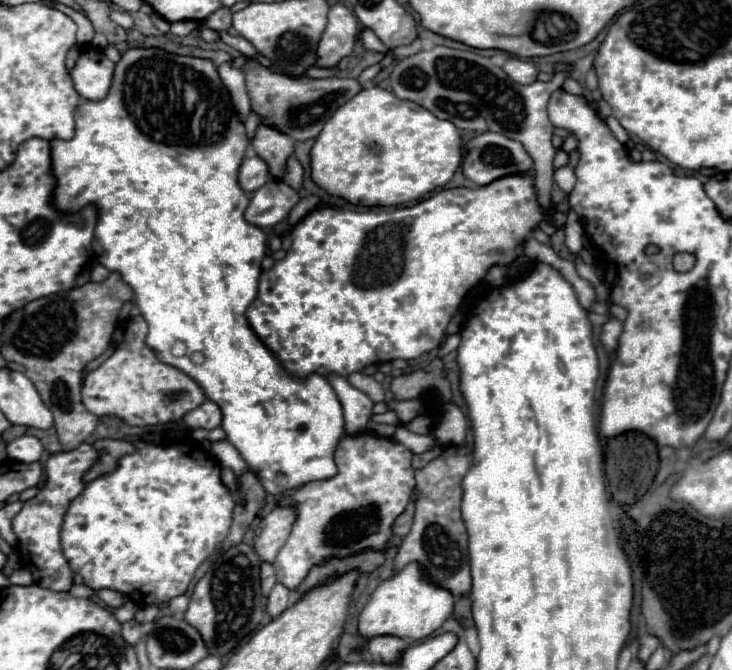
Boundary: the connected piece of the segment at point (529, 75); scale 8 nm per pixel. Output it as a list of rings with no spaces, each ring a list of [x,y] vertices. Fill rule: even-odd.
[[[507,58],[503,70],[509,74],[509,78],[513,78],[513,82],[517,84],[531,84],[537,76],[535,66],[529,60],[521,60],[521,58]]]

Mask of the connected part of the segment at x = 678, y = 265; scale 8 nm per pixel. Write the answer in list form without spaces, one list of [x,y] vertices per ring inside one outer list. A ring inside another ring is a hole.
[[[685,252],[685,254],[677,254],[677,256],[673,258],[673,268],[675,268],[677,272],[689,272],[693,266],[695,266],[695,254]]]

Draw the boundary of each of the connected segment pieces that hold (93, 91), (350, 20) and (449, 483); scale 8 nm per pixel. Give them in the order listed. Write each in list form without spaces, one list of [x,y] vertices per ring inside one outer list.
[[[97,48],[83,50],[71,70],[73,86],[85,100],[101,100],[107,96],[115,64]]]
[[[341,4],[331,6],[329,22],[317,44],[317,66],[333,68],[341,58],[349,56],[355,48],[357,16]]]
[[[447,446],[445,452],[431,460],[425,468],[415,470],[419,498],[415,502],[415,520],[411,532],[403,538],[395,556],[395,572],[405,564],[417,562],[435,586],[449,590],[453,596],[467,596],[471,590],[469,556],[467,556],[467,530],[461,520],[461,480],[471,466],[471,456],[463,446]]]

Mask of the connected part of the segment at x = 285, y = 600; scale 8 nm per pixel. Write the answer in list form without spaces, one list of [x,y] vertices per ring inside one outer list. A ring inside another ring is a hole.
[[[275,584],[267,600],[267,612],[271,618],[277,618],[289,606],[289,590],[283,584]]]

